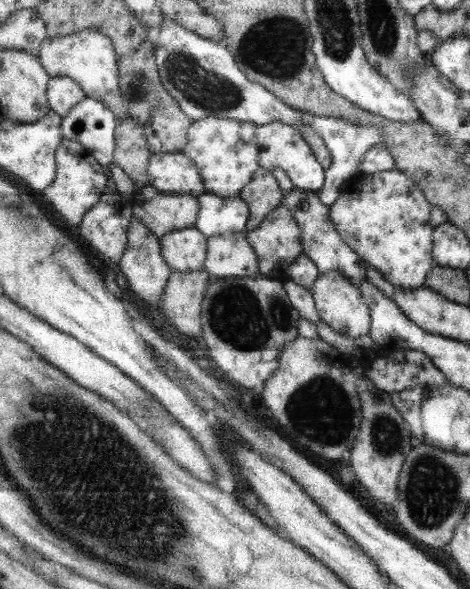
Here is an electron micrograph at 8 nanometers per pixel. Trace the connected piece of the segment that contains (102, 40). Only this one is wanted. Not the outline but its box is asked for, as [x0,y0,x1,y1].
[38,29,129,120]

